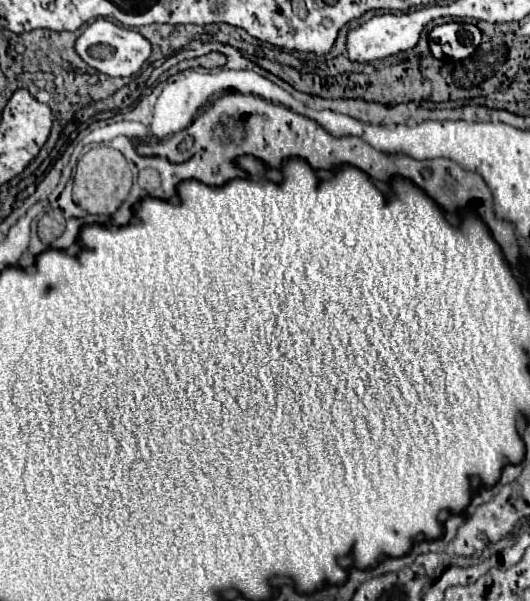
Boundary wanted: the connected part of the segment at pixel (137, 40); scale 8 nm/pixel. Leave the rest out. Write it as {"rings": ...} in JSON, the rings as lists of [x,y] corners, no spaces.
{"rings":[[[95,20],[75,42],[75,52],[95,70],[107,76],[133,76],[151,54],[151,44],[135,30],[123,28],[109,20]]]}

